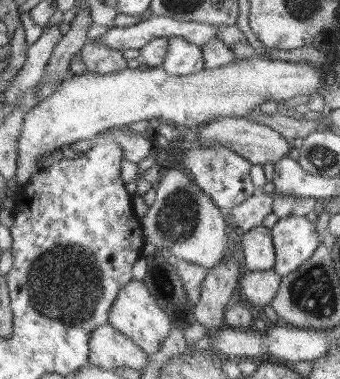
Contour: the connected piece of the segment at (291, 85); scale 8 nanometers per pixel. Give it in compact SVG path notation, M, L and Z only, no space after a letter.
M258 55L246 59L235 59L229 64L219 68L203 69L201 72L175 76L165 72L162 67L149 67L146 70L124 68L123 70L102 75L87 70L77 74L70 74L55 89L53 94L45 97L35 108L24 113L24 121L17 141L18 159L16 164L17 183L16 188L24 185L31 173L38 166L38 158L41 154L53 152L65 146L93 138L103 131L139 121L162 120L165 123L185 129L187 127L200 126L213 118L236 117L248 119L251 113L257 111L259 106L268 100L278 103L283 100L291 100L295 96L312 95L323 90L324 78L317 67L308 63L289 62L283 59L264 59Z

